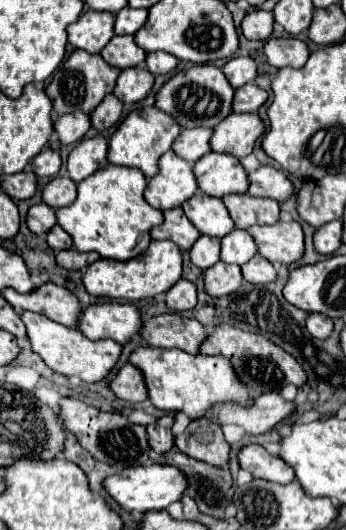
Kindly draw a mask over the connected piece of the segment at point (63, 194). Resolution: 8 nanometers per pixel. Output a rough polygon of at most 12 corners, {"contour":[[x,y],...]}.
{"contour":[[56,177],[44,185],[42,201],[60,209],[76,199],[76,183]]}

